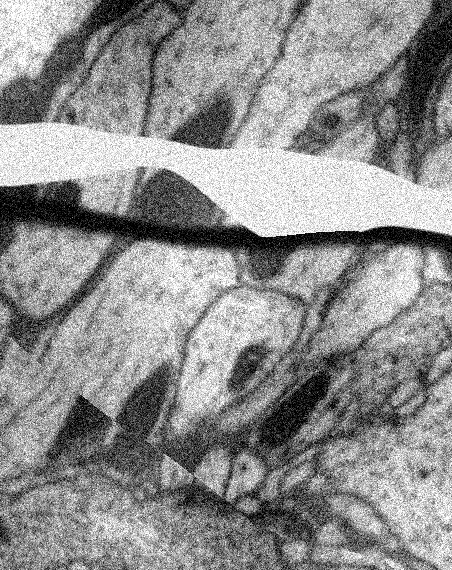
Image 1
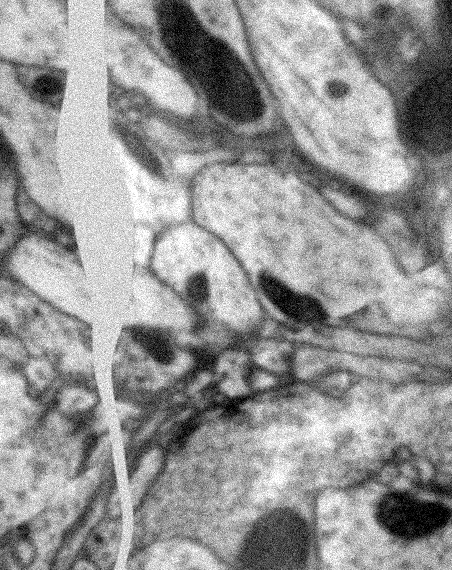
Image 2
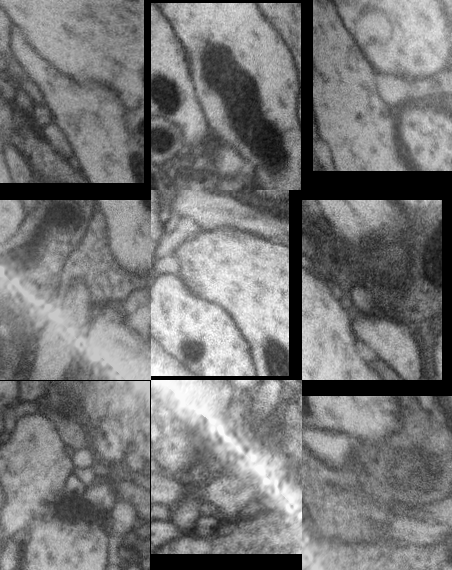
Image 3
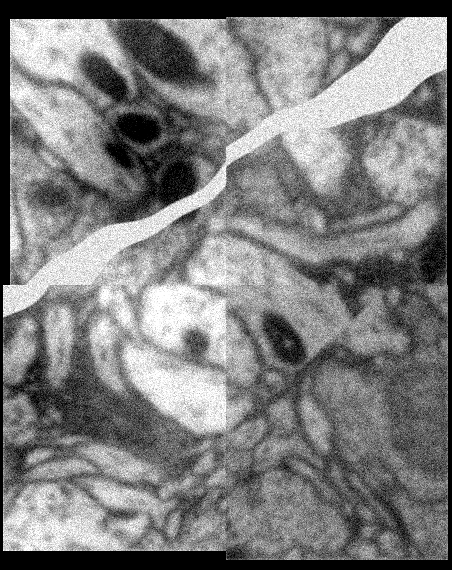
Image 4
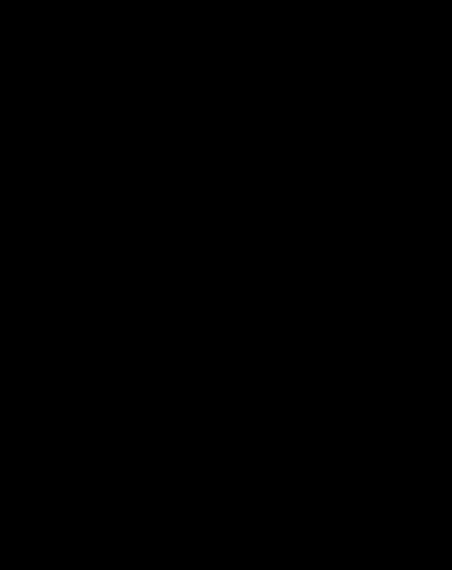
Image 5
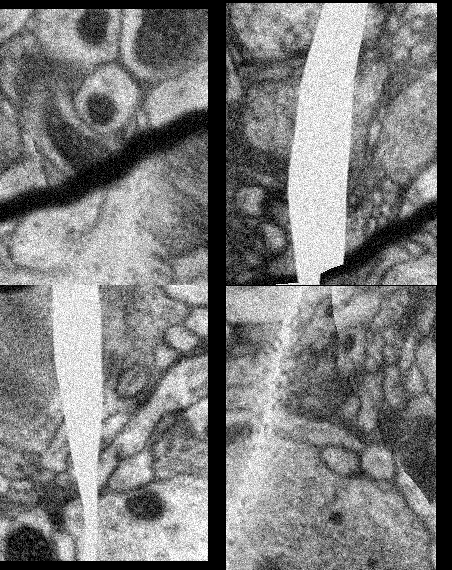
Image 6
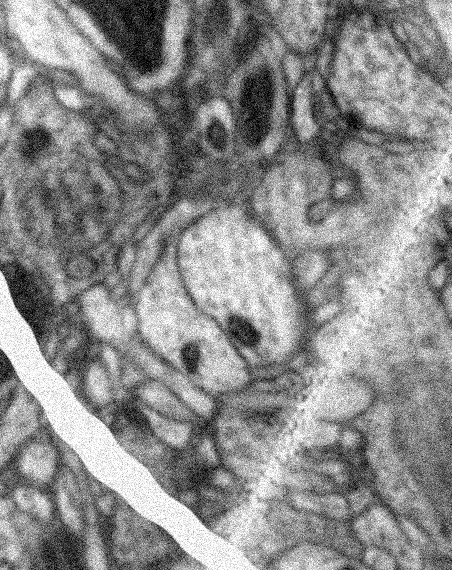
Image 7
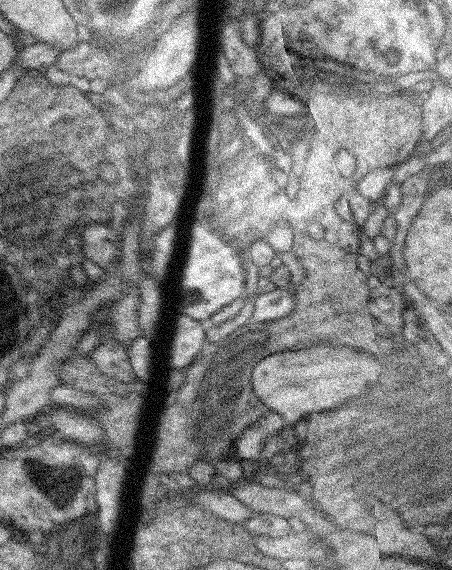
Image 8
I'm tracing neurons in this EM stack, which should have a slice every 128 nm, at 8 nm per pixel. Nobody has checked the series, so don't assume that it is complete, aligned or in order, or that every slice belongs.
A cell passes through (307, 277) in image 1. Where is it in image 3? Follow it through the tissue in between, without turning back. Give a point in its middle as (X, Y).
(138, 222)

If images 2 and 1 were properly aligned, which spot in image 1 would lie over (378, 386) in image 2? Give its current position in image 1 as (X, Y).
(100, 490)

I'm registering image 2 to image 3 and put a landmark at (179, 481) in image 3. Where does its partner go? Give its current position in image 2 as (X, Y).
(154, 391)

